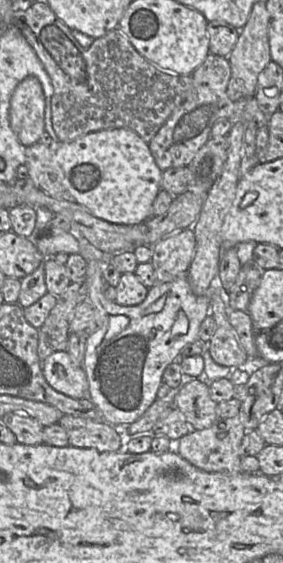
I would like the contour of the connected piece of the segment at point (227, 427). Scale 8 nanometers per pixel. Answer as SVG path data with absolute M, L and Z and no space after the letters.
M239 415L220 419L207 429L192 431L181 437L177 453L205 472L243 473L240 465L240 446L246 432Z

